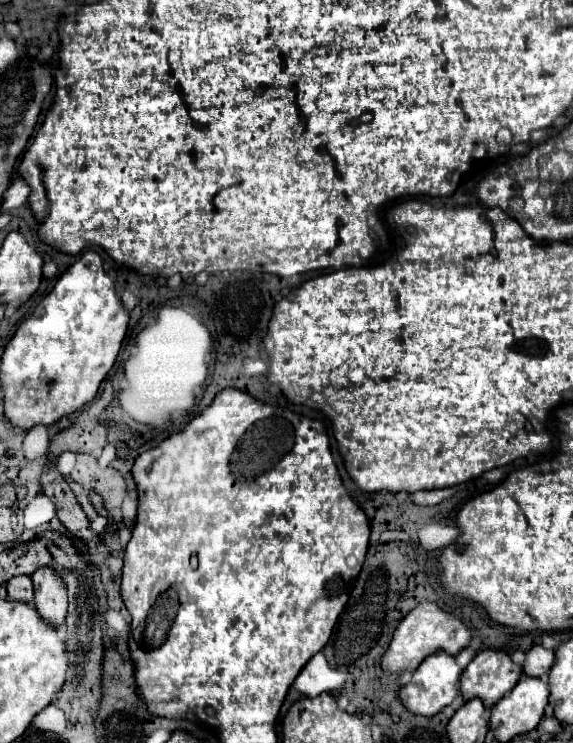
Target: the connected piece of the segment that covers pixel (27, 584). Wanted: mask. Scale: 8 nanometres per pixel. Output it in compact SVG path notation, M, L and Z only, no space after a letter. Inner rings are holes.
M20 575L8 581L8 597L22 601L22 603L32 603L34 597L34 585L28 575Z

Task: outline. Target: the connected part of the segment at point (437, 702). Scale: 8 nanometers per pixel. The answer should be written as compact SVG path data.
M438 651L436 655L430 655L420 663L420 667L412 673L412 679L400 687L398 699L408 711L414 711L414 715L432 717L440 713L446 705L450 705L454 697L460 695L460 673L462 669L458 667L456 659L444 651Z

